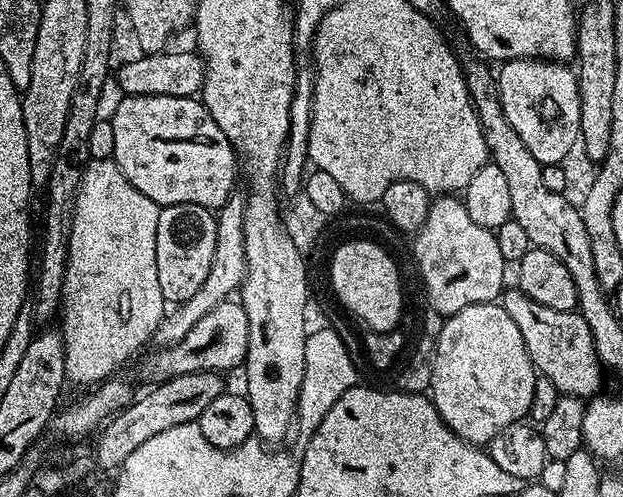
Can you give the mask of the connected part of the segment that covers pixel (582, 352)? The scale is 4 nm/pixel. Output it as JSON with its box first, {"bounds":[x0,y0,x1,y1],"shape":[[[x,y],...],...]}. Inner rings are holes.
{"bounds":[501,289,605,397],"shape":[[[518,289],[504,290],[501,306],[509,317],[513,317],[536,372],[549,377],[560,396],[594,397],[600,394],[605,368],[595,351],[593,333],[589,333],[589,325],[585,325],[585,317],[581,317],[578,310],[562,311],[549,309],[549,305],[537,305],[537,301]]]}

